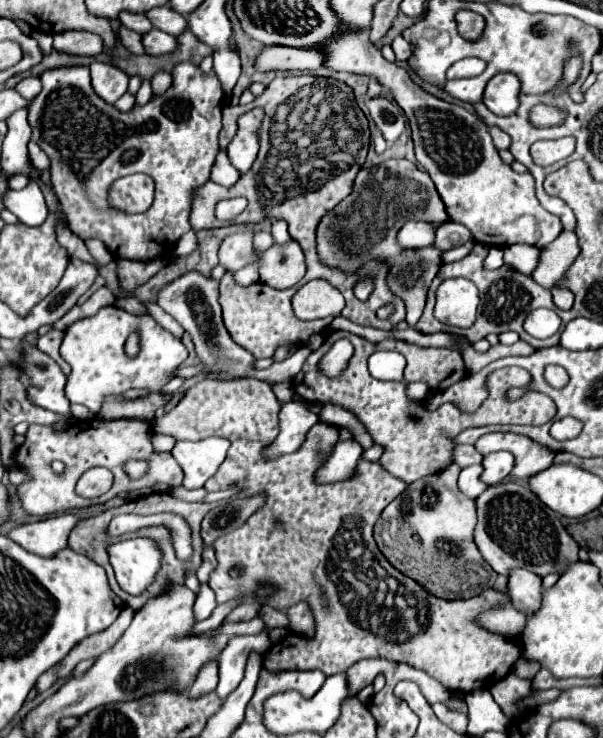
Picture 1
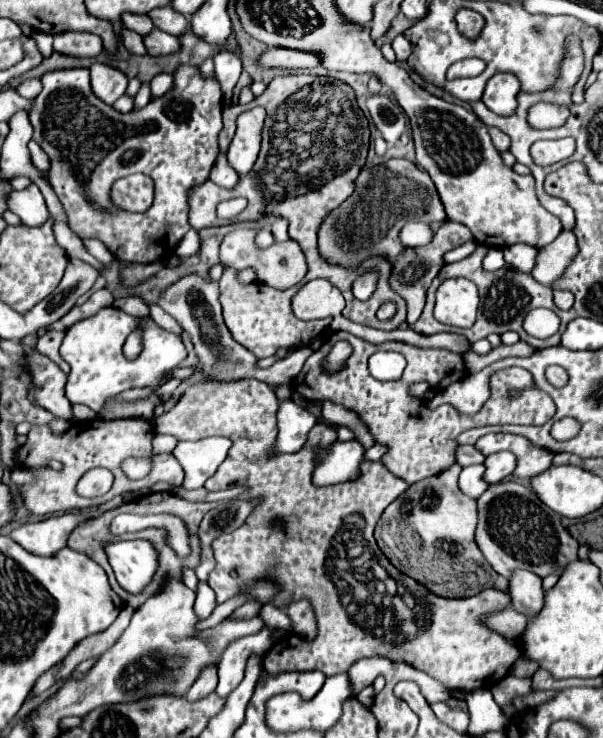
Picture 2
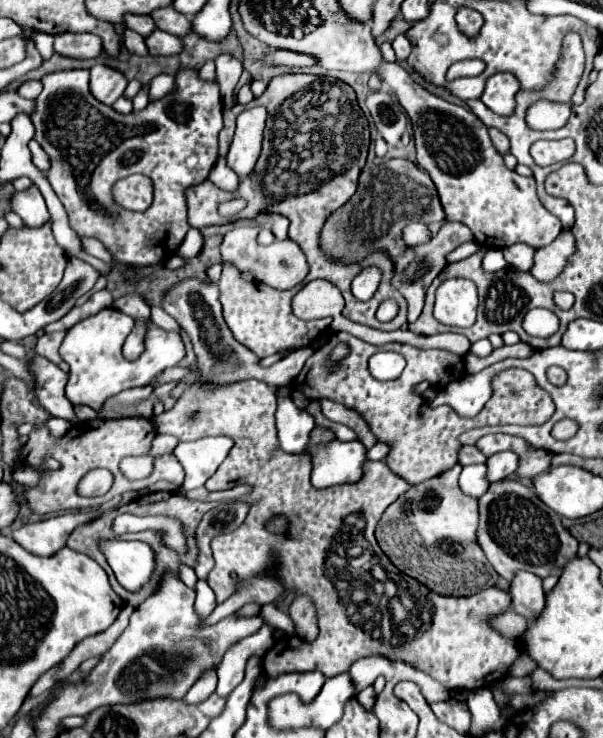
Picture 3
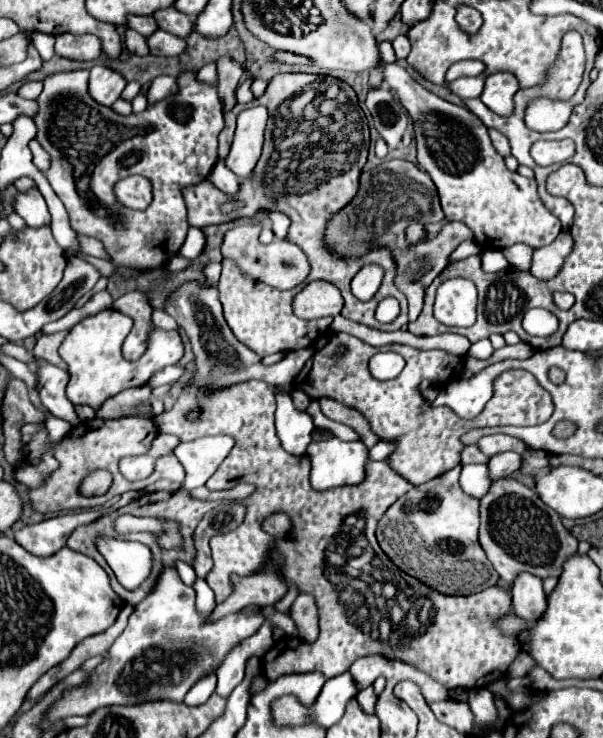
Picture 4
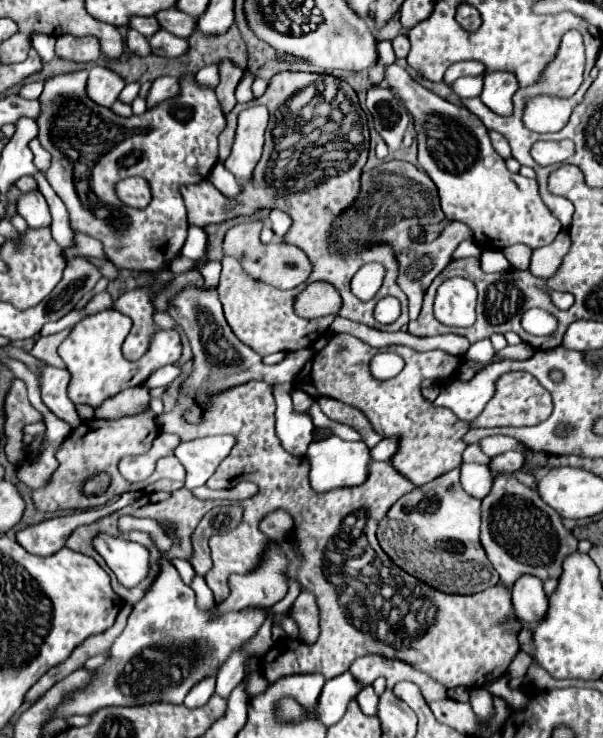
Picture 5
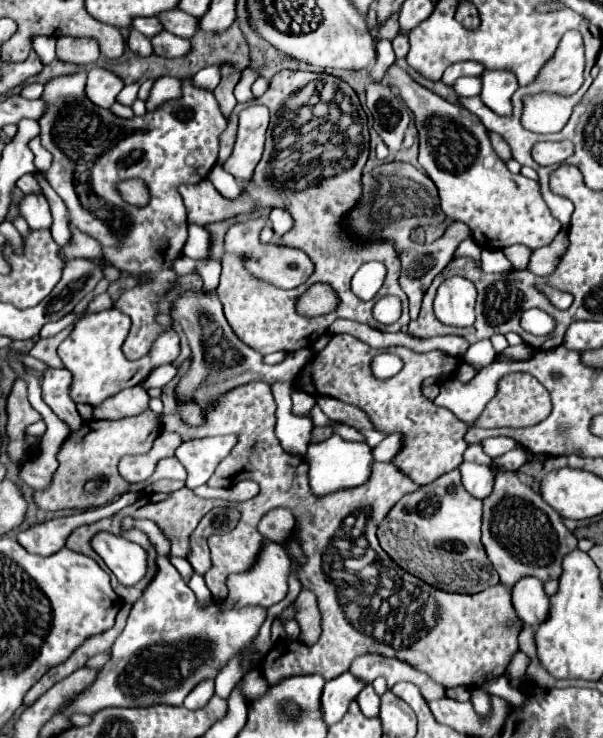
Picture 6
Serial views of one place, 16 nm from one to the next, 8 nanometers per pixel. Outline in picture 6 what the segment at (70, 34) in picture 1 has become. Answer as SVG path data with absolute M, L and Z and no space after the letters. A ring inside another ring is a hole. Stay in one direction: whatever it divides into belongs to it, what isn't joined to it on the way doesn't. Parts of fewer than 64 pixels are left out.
M60 36L56 42L56 56L74 64L90 64L100 56L100 46L92 38Z

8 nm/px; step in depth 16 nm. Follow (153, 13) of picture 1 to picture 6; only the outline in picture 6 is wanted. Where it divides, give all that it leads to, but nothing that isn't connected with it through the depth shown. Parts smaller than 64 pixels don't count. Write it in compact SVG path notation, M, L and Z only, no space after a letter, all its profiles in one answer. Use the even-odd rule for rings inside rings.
M178 8L162 12L156 18L160 20L160 24L164 24L164 30L168 30L180 38L190 38L198 30L198 20Z

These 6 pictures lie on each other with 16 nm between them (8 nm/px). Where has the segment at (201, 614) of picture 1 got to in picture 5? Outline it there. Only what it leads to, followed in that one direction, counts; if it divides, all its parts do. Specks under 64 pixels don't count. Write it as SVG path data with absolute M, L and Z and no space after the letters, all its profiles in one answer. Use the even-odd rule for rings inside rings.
M196 576L190 586L192 586L192 590L196 592L196 604L198 604L198 608L200 608L202 612L214 608L214 604L216 604L214 594L212 594L212 590L208 588L208 584L206 584L200 576Z

